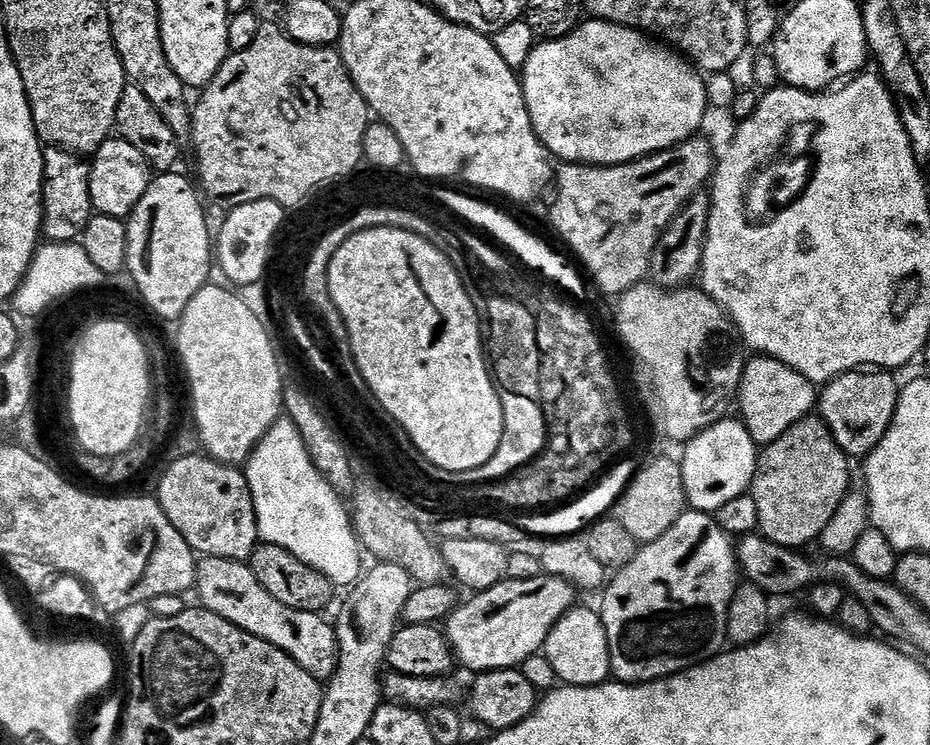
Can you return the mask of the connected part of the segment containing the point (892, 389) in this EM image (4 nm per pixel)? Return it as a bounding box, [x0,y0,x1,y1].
[815,370,898,457]

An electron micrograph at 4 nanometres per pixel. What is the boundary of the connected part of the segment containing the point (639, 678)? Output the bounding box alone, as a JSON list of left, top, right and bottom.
[598,511,734,684]

